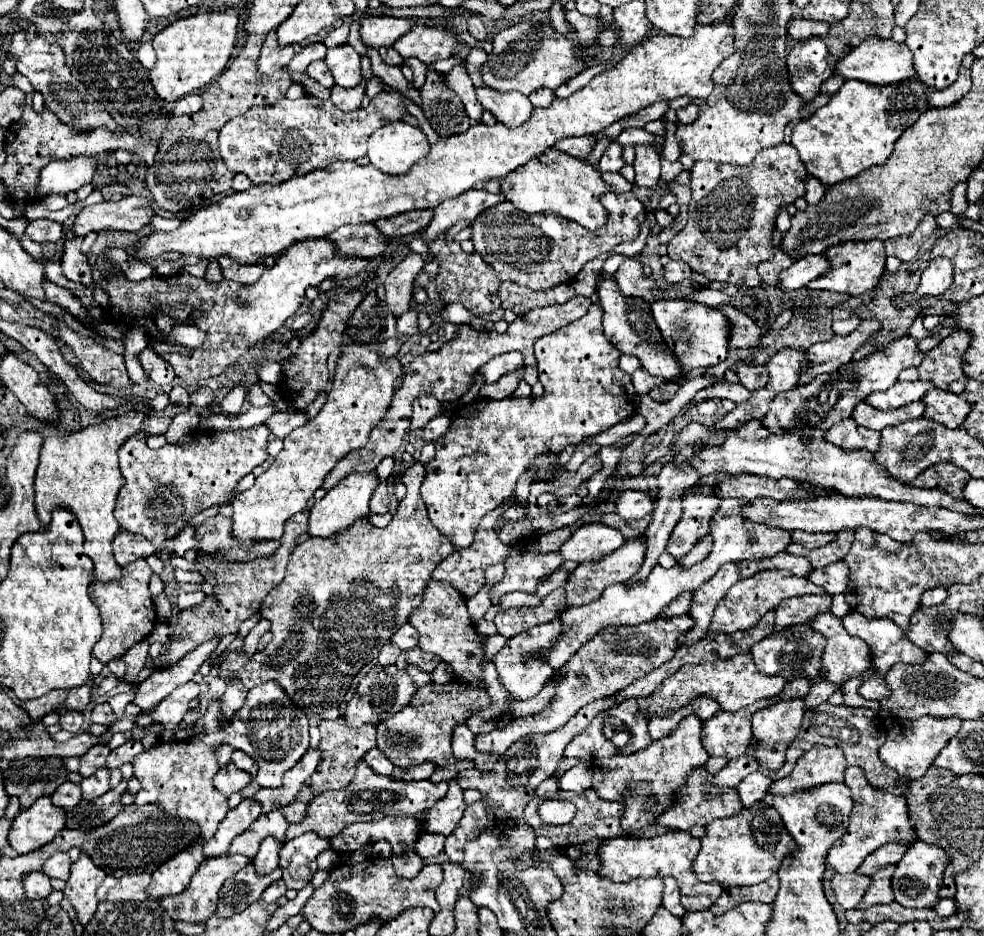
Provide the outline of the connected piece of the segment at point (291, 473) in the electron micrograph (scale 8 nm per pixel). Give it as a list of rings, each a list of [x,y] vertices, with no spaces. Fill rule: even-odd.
[[[383,330],[383,340],[375,340],[375,344],[347,344],[343,348],[343,354],[337,360],[333,388],[327,394],[321,412],[309,420],[309,424],[295,428],[283,440],[283,450],[277,454],[271,468],[255,478],[255,484],[233,500],[233,536],[237,540],[279,540],[285,520],[303,512],[307,500],[321,488],[333,466],[351,450],[367,444],[371,428],[383,420],[391,406],[397,378],[403,372],[399,358],[381,356],[385,342],[387,332]]]

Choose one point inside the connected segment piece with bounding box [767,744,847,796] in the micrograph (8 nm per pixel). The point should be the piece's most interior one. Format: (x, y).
(822, 764)

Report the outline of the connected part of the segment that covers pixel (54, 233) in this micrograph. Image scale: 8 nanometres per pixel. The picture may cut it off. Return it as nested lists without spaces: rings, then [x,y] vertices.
[[[33,220],[29,222],[27,230],[25,230],[31,240],[35,242],[57,242],[61,240],[61,234],[63,234],[63,226],[59,222],[53,222],[53,220]]]

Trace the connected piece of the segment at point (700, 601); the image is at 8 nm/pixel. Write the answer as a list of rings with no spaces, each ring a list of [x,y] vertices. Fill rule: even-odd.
[[[725,564],[723,568],[719,568],[719,572],[711,580],[707,580],[707,584],[703,584],[703,588],[693,592],[689,616],[693,618],[695,626],[679,638],[679,646],[695,644],[703,636],[707,636],[707,630],[709,630],[709,624],[711,624],[711,616],[713,616],[713,610],[715,610],[717,602],[727,594],[727,590],[739,578],[741,576],[739,576],[737,564]]]

